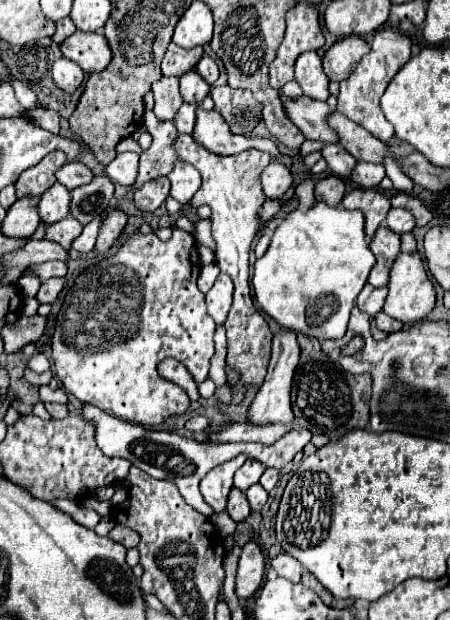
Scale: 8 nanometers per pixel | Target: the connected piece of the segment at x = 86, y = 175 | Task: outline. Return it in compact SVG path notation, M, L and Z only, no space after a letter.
M67 162L65 166L61 166L57 172L55 172L55 178L57 182L61 182L67 190L73 190L77 186L83 186L83 184L89 184L93 180L93 174L91 170L81 164L81 162Z

